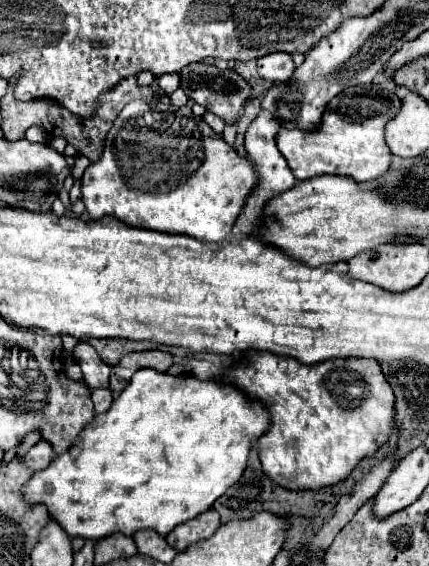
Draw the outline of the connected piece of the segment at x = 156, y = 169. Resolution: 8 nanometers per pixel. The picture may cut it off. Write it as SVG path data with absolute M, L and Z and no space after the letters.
M134 100L118 114L108 134L110 142L106 142L102 158L92 162L82 176L82 202L92 220L116 216L130 226L166 234L186 234L200 242L220 242L230 234L246 198L258 184L254 164L238 156L238 152L196 116L190 106L178 108L172 104Z

